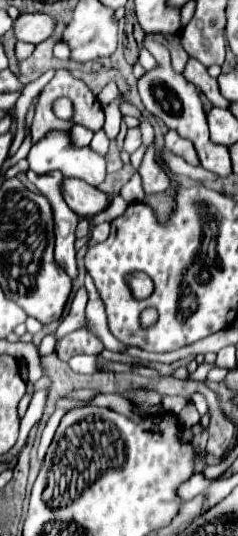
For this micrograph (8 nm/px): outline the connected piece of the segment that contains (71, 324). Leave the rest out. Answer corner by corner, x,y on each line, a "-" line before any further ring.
77,301
77,303
71,307
69,315
61,321
61,331
57,331
55,337
59,339
59,337
63,337
63,335
67,335
67,333
71,333
71,331
75,331
75,329
79,329
79,327
85,327
85,323
87,323
85,311
81,309
81,303

